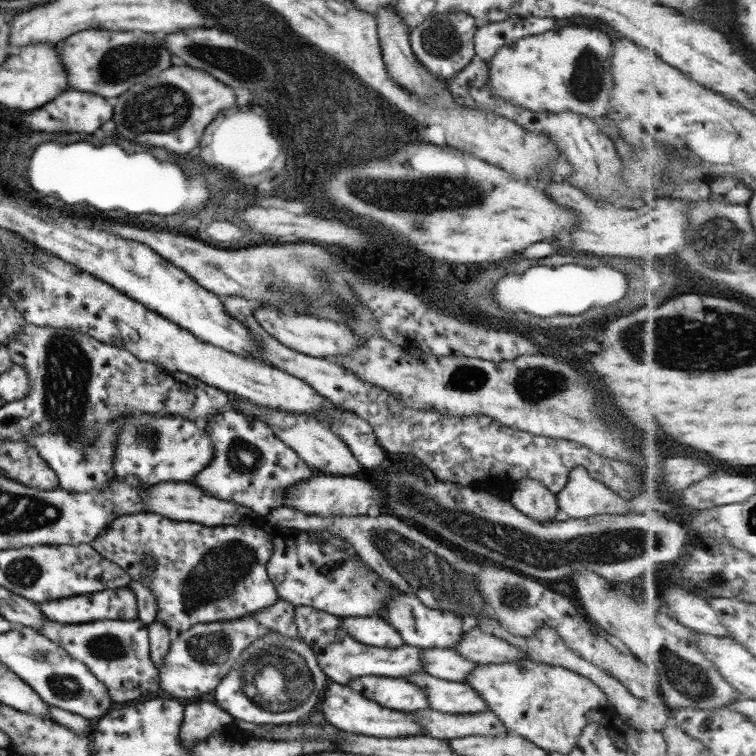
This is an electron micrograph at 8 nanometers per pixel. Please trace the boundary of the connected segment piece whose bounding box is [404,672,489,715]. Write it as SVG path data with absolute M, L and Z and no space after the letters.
M414 672L406 674L405 680L425 688L425 698L429 709L445 714L483 714L489 712L481 697L464 682L451 682L440 678Z

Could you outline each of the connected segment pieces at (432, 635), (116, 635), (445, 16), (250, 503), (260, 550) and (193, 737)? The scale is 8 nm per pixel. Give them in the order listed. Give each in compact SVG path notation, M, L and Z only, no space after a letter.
M401 593L395 598L391 598L387 604L385 604L385 610L383 610L383 616L379 617L386 620L387 624L390 624L403 640L403 645L421 648L433 648L433 649L449 649L453 646L457 646L461 642L461 634L465 636L465 632L461 629L462 618L457 613L451 613L451 610L441 611L429 609L423 604L417 596L406 593Z
M45 620L39 632L59 644L70 658L82 662L105 686L111 702L155 698L155 692L159 690L158 670L148 652L146 625L139 620L97 620L82 624L59 624Z
M444 12L422 19L409 31L410 49L418 62L436 76L453 76L470 63L474 55L473 35L478 23L465 12Z
M235 410L224 411L208 418L203 429L213 447L212 459L206 464L207 468L200 470L199 474L193 478L193 484L213 498L233 500L241 506L250 508L257 515L266 515L271 509L282 506L282 496L287 490L291 490L297 483L313 476L313 468L305 464L292 448L283 444L270 431L269 425L265 425L265 421L261 419L253 419L253 416L238 413Z
M136 512L118 516L109 527L95 537L91 548L103 558L110 560L127 576L137 581L142 568L142 558L150 556L154 562L151 576L145 577L145 585L157 601L157 623L167 627L170 641L180 632L199 623L223 622L253 616L263 608L273 606L278 600L273 583L269 581L266 564L273 552L270 536L265 530L252 526L223 525L215 527L201 526L183 520L169 520L158 514Z
M214 702L187 704L184 706L178 739L185 746L193 746L195 742L205 740L214 730L221 730L227 724L232 724L232 720L231 716L219 710Z

